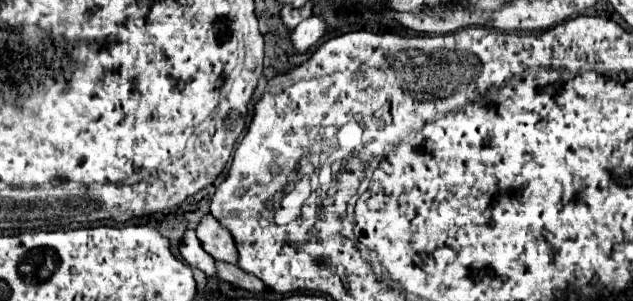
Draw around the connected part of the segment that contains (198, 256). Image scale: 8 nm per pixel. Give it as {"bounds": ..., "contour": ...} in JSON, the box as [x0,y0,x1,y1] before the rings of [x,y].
{"bounds":[180,230,218,278],"contour":[[[186,230],[184,240],[182,240],[182,244],[180,244],[180,254],[182,254],[182,258],[184,258],[190,266],[202,270],[208,278],[218,278],[218,276],[216,276],[214,258],[210,258],[210,254],[204,252],[204,248],[200,246],[200,240],[196,238],[196,232],[194,232],[194,230]]]}

